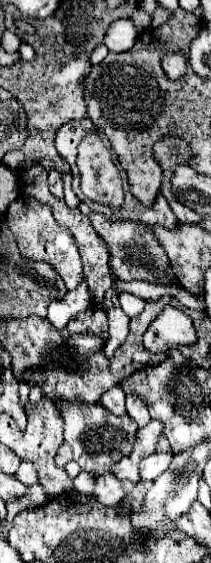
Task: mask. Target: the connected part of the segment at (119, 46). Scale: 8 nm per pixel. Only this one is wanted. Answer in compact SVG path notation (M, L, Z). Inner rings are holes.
M120 18L116 20L116 24L108 26L108 32L104 34L102 44L112 52L124 52L132 48L138 34L140 34L140 28L134 24L132 18Z

